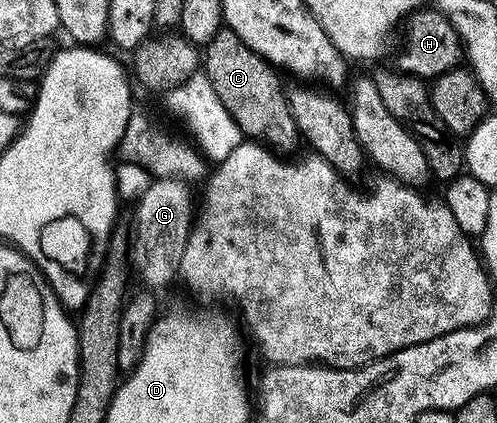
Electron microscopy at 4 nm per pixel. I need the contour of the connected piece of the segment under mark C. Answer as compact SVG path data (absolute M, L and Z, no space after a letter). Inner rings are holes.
M222 27L221 31L215 34L215 38L211 38L211 42L204 45L203 71L226 108L227 114L235 120L245 138L258 141L281 154L292 153L289 151L296 146L297 140L299 141L297 123L291 114L286 85L281 85L274 65L259 54L255 54L255 50L248 48L230 28Z

